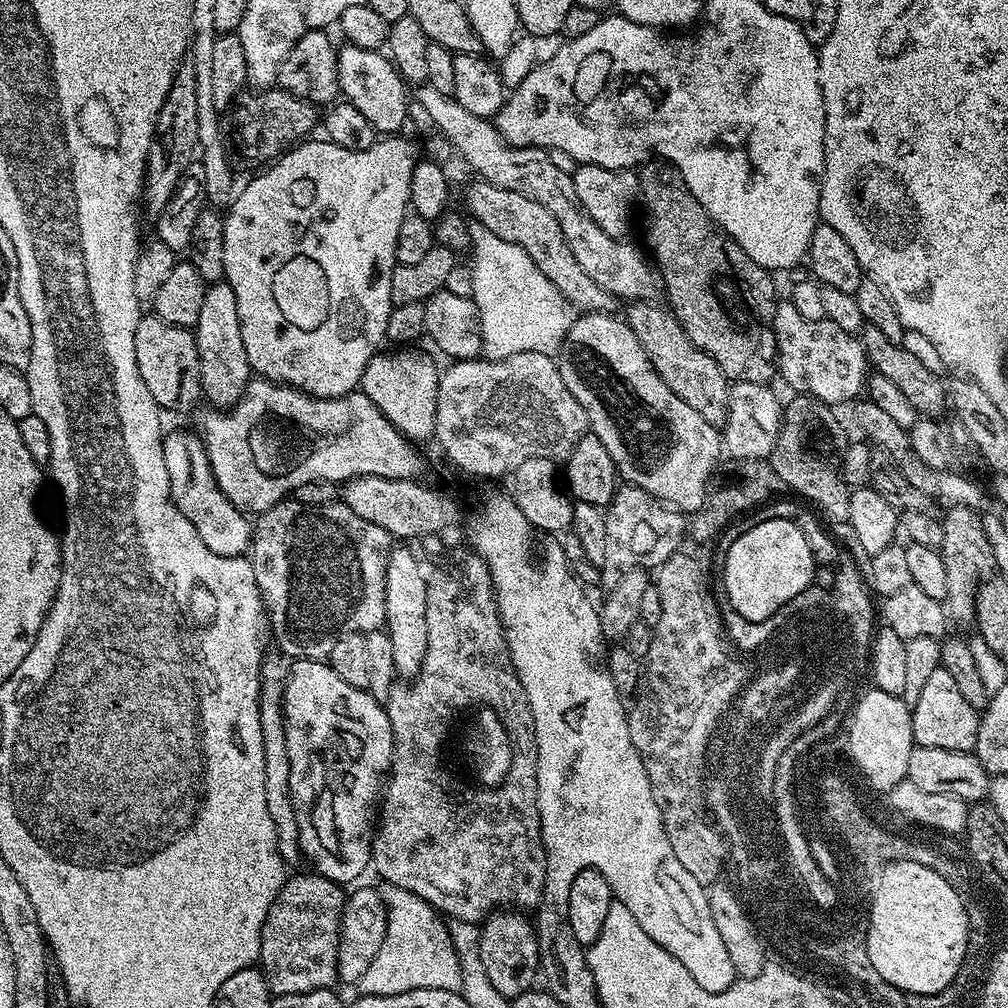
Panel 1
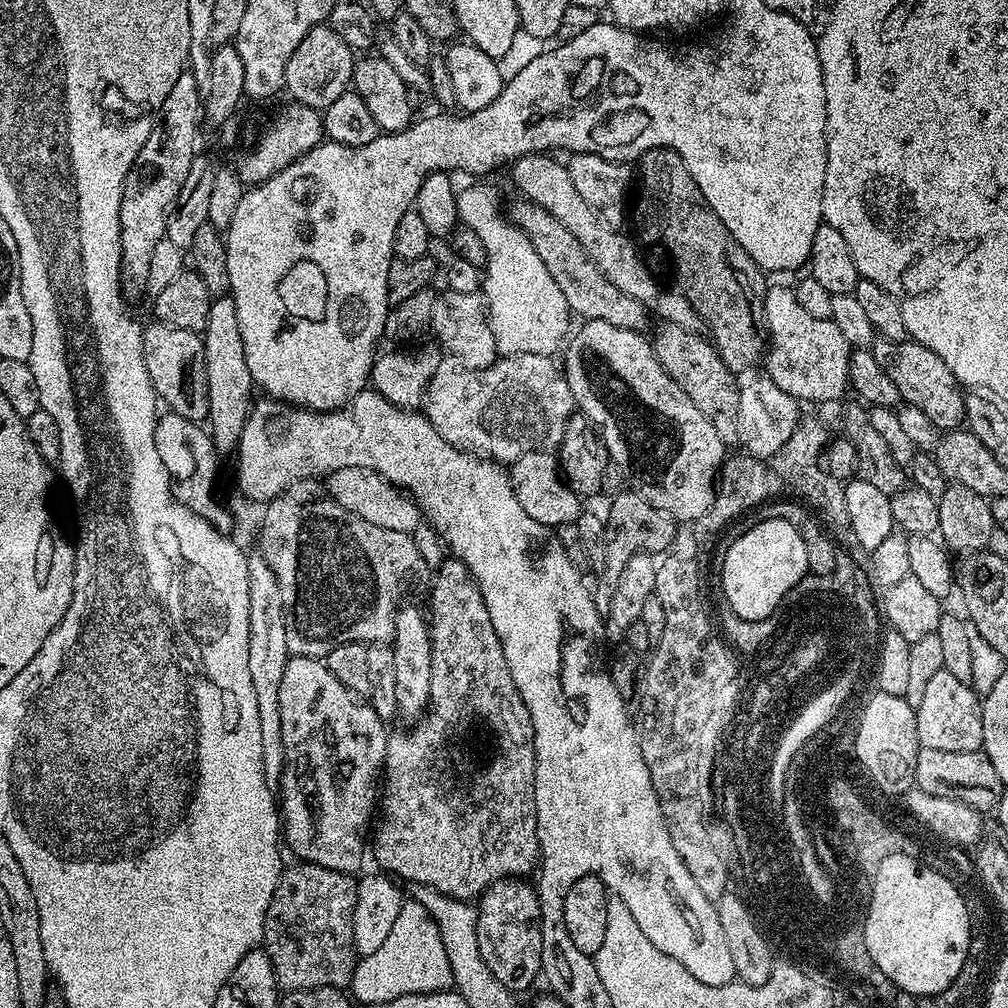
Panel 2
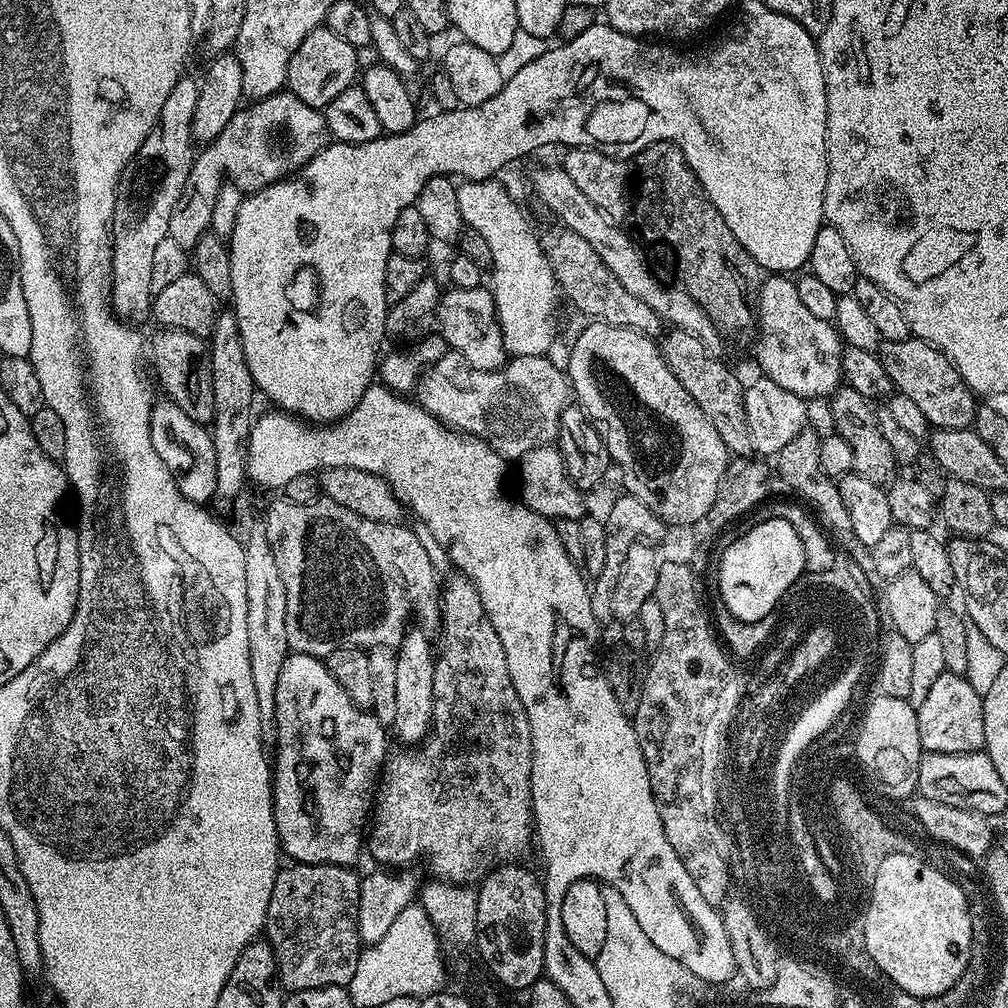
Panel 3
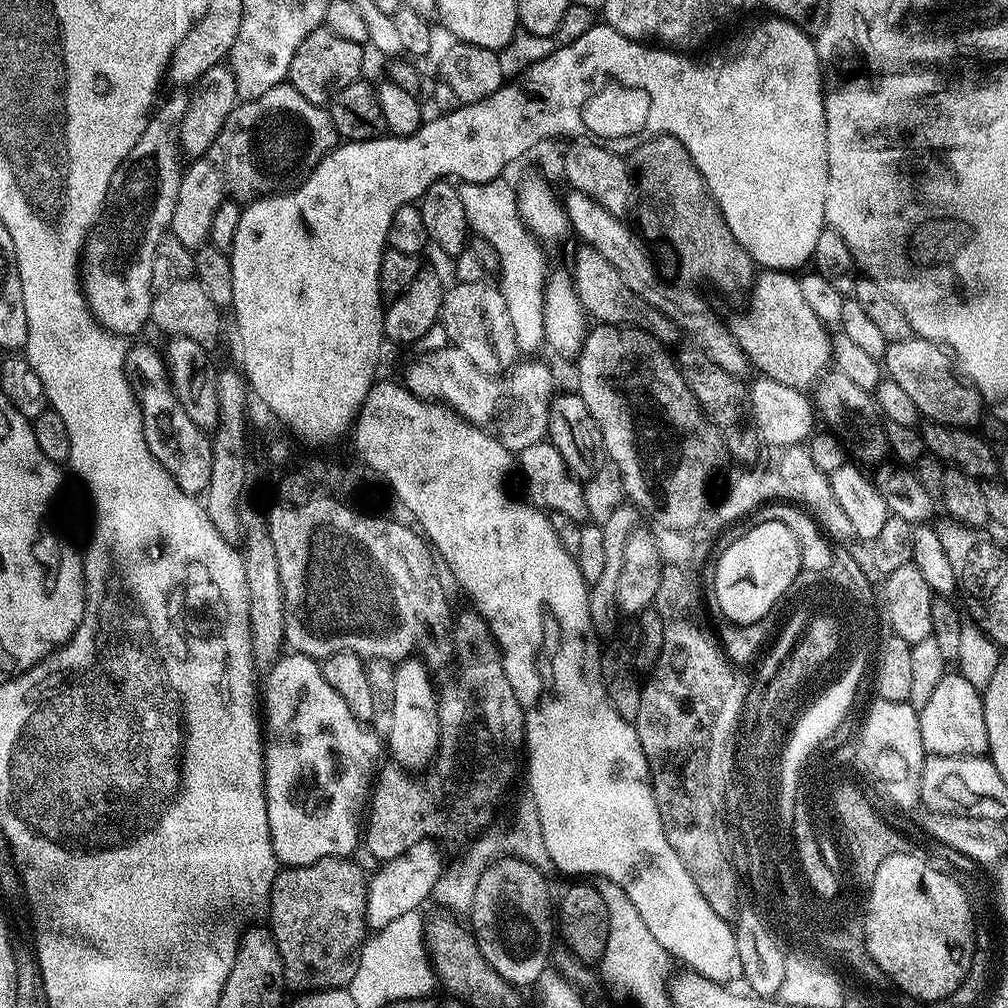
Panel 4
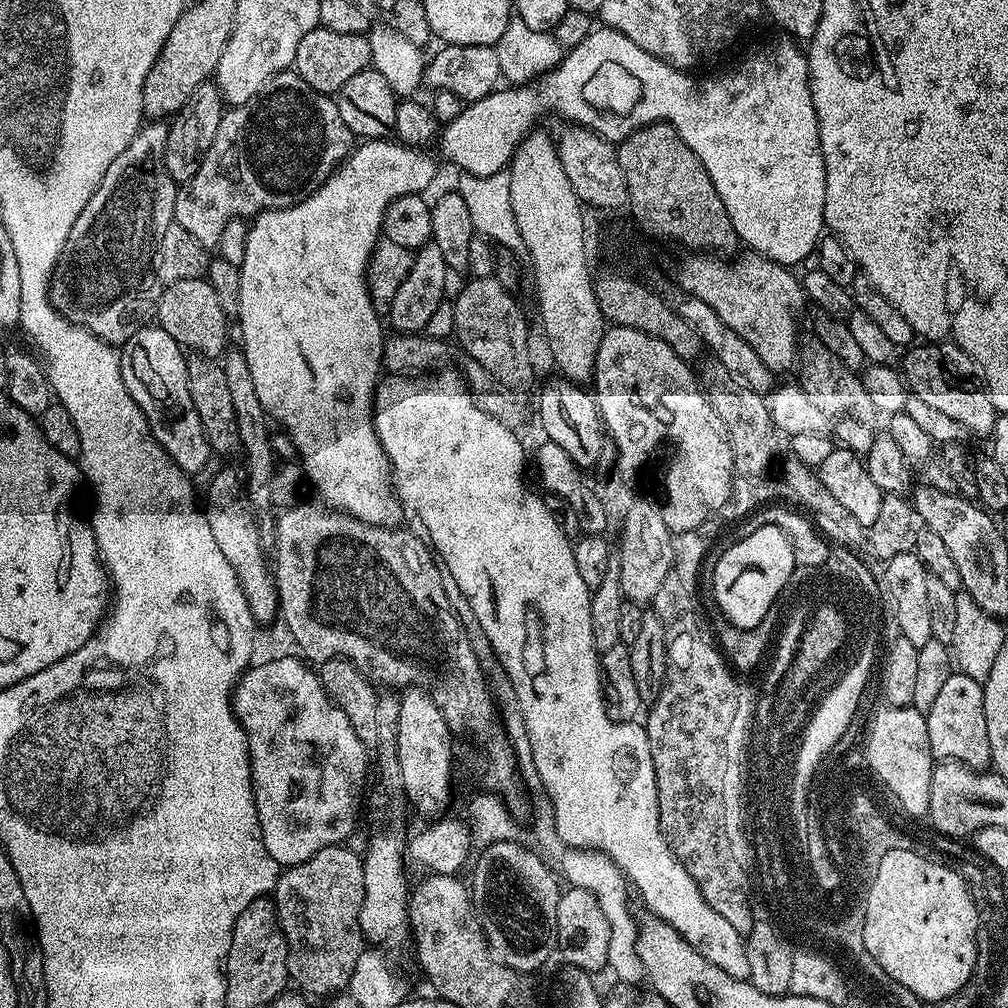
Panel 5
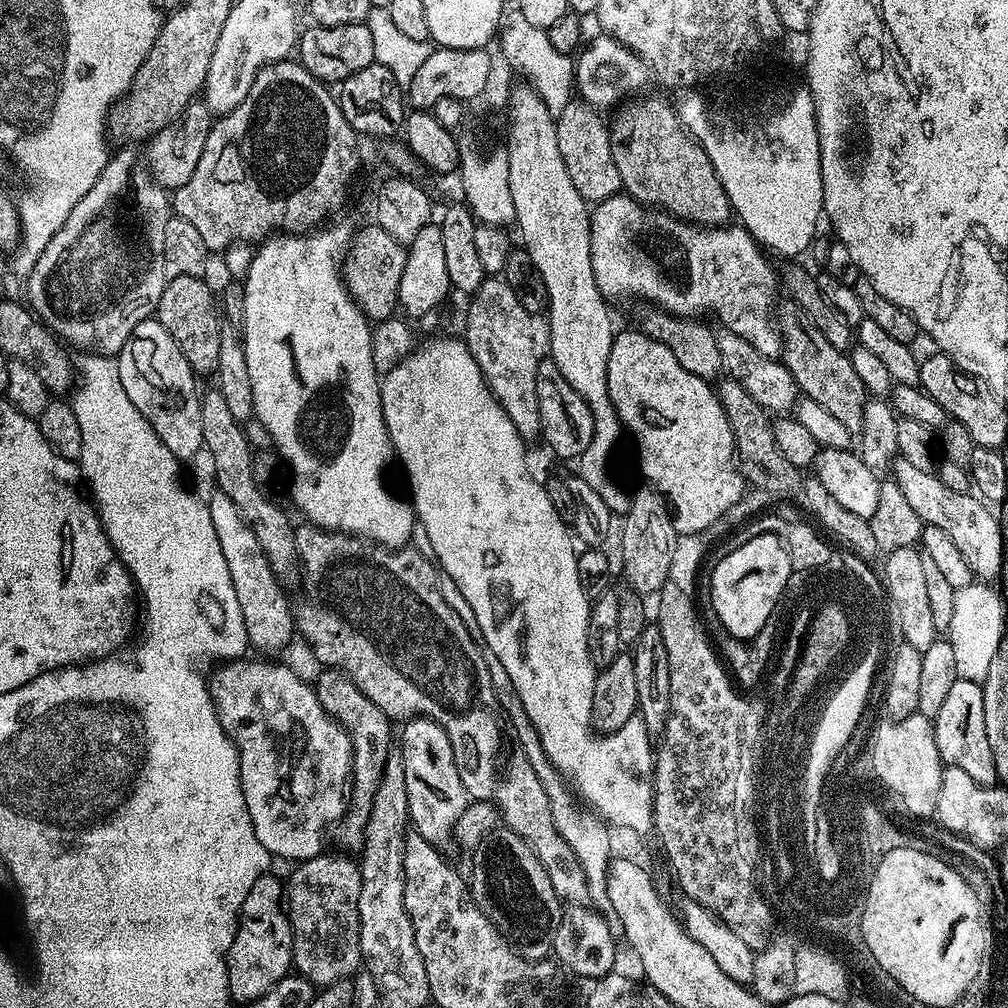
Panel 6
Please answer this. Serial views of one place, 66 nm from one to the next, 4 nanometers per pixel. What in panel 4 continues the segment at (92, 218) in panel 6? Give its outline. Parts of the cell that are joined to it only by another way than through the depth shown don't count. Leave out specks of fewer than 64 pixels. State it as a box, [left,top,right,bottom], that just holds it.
[82,90,188,338]

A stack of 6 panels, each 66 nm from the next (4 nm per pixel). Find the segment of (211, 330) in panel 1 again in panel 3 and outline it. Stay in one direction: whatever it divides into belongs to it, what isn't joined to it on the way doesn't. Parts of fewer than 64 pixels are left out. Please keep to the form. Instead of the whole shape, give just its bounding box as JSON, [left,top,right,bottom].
[210,311,258,502]

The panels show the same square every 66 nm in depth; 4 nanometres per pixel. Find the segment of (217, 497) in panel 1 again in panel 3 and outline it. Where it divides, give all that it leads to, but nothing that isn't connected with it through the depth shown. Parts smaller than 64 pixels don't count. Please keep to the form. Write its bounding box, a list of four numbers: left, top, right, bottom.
[150,402,216,506]

